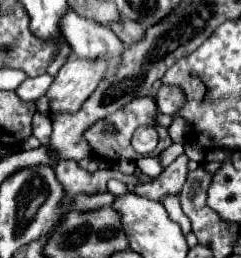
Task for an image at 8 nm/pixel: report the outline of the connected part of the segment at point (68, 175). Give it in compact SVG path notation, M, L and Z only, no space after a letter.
M59 160L55 166L57 180L61 182L63 190L67 196L77 196L81 192L97 192L97 190L107 190L107 180L119 178L125 184L139 184L135 176L123 176L111 168L107 170L97 170L97 172L87 172L83 170L75 160Z

